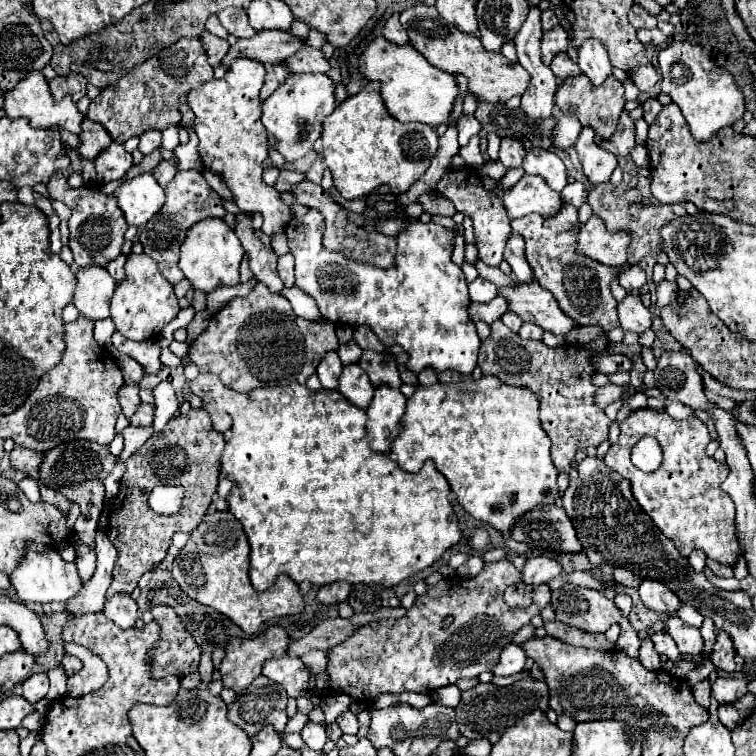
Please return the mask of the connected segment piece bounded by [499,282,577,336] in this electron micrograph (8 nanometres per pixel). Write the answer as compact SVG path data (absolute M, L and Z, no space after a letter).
M537 282L501 288L499 296L507 300L509 310L521 316L521 320L533 322L551 334L565 336L569 330L577 328L577 324L561 312L553 294L545 292Z

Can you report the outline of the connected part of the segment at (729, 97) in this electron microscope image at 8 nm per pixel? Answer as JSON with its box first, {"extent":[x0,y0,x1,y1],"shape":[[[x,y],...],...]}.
{"extent":[659,40,743,140],"shape":[[[685,40],[671,42],[659,52],[659,68],[663,74],[661,90],[669,94],[671,100],[681,108],[691,134],[697,140],[709,140],[717,130],[731,126],[733,122],[743,118],[743,92],[737,88],[733,74],[723,70],[699,44]]]}

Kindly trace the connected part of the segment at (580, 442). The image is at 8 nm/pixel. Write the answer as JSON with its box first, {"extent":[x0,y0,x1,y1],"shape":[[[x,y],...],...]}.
{"extent":[479,320,611,472],"shape":[[[501,320],[491,324],[491,334],[481,342],[479,350],[479,368],[483,374],[497,376],[501,382],[509,386],[529,388],[537,394],[541,408],[541,426],[551,440],[551,458],[559,472],[569,472],[571,462],[577,450],[585,450],[587,446],[597,446],[607,440],[611,420],[605,412],[595,404],[595,386],[591,384],[593,364],[589,362],[591,354],[603,350],[607,346],[607,338],[585,344],[585,346],[561,346],[549,348],[539,340],[523,340],[515,332],[511,332]]]}

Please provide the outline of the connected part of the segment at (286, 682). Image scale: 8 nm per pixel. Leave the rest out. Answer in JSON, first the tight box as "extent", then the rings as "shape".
{"extent":[263,656,309,698],"shape":[[[283,656],[283,658],[273,658],[263,664],[263,676],[269,680],[281,684],[291,698],[301,696],[307,692],[307,682],[309,682],[309,670],[303,666],[299,658],[293,656]]]}

